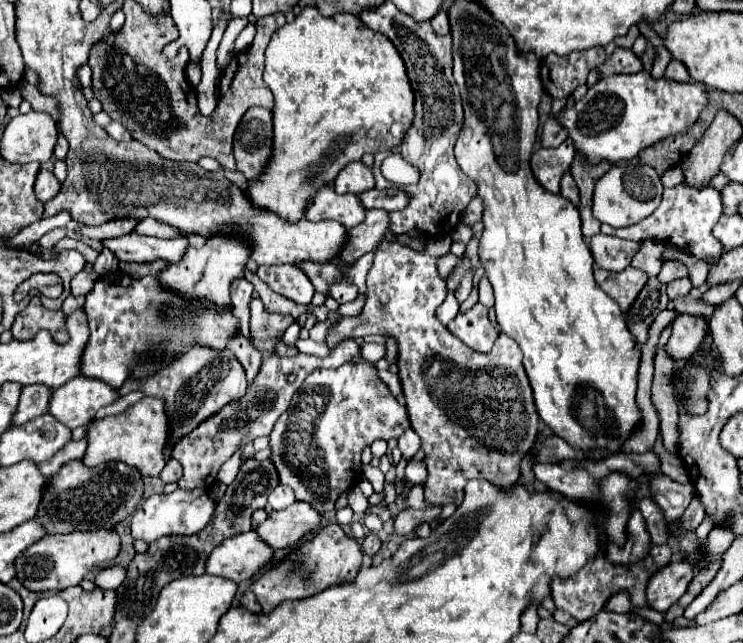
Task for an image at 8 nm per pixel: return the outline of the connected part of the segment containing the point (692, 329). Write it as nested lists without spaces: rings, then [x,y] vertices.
[[[679,314],[673,322],[671,336],[665,344],[665,352],[675,362],[687,362],[699,348],[699,340],[703,340],[703,328],[707,328],[705,320],[699,320],[695,316],[683,316]]]

